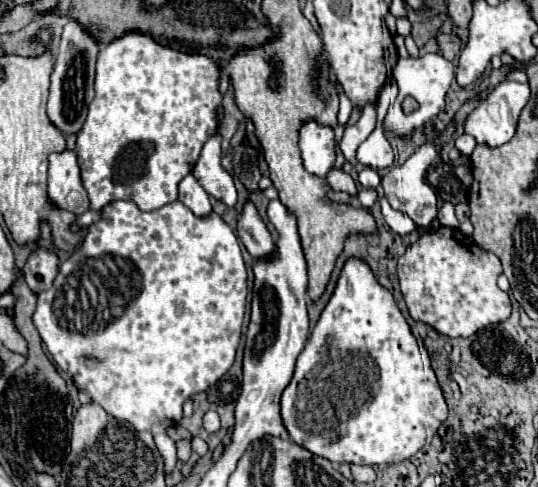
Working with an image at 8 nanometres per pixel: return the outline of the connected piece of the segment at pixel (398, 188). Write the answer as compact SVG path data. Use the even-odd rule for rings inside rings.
M451 121L443 131L437 131L435 137L427 139L403 165L399 167L391 167L391 171L381 179L381 185L385 189L385 199L389 201L389 205L405 215L409 215L417 227L421 229L429 229L431 223L437 219L439 207L437 207L437 195L433 191L433 187L427 183L427 169L437 161L439 157L439 149L443 149L451 139L453 133L457 129L457 121Z

